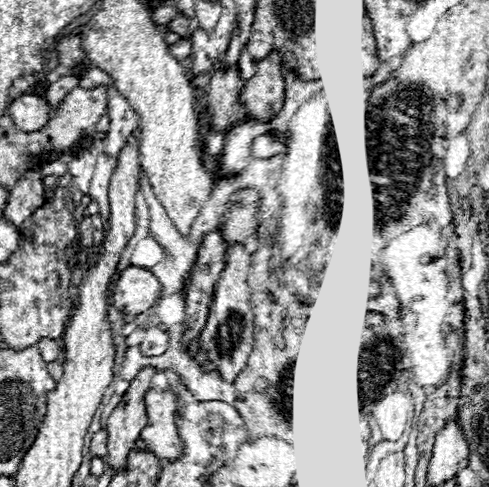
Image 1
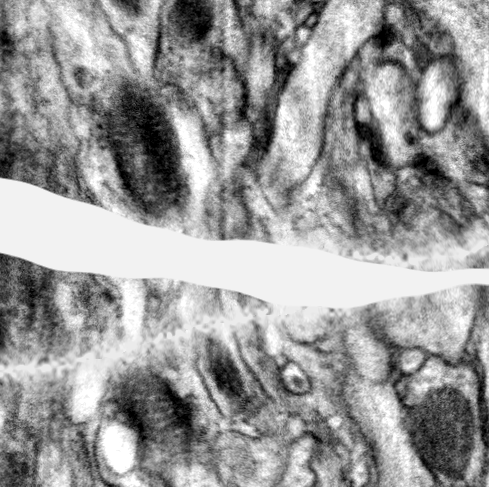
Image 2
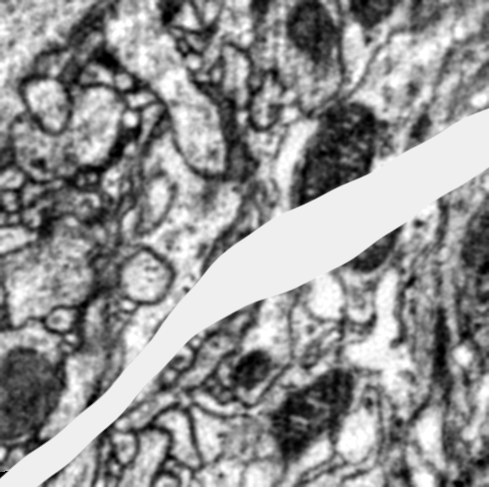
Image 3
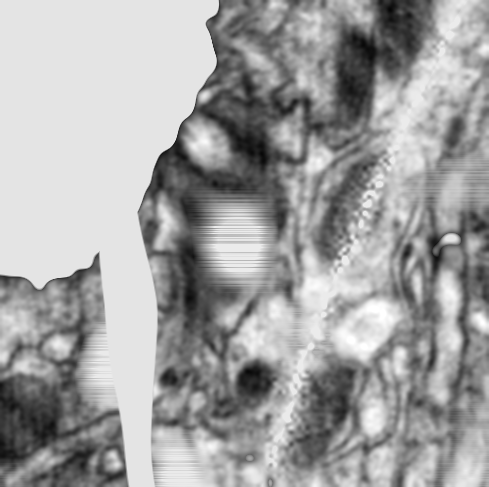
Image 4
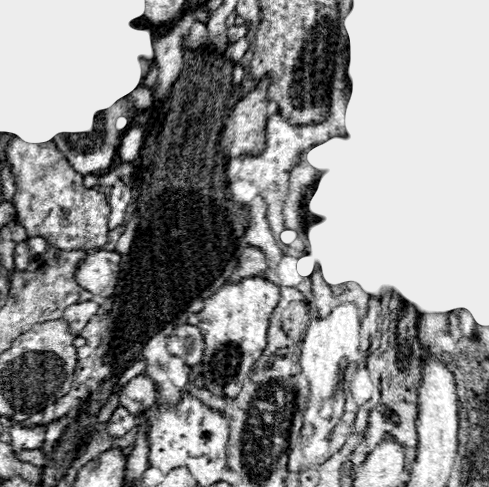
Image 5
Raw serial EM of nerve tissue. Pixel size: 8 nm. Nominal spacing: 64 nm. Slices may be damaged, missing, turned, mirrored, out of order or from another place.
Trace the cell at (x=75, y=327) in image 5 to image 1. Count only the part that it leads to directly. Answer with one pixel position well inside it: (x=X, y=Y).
(x=50, y=350)

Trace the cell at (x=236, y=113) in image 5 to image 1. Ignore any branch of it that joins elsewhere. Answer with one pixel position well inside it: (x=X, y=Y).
(x=263, y=96)

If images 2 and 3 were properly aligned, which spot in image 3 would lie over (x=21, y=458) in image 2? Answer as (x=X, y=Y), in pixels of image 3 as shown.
(x=458, y=445)

